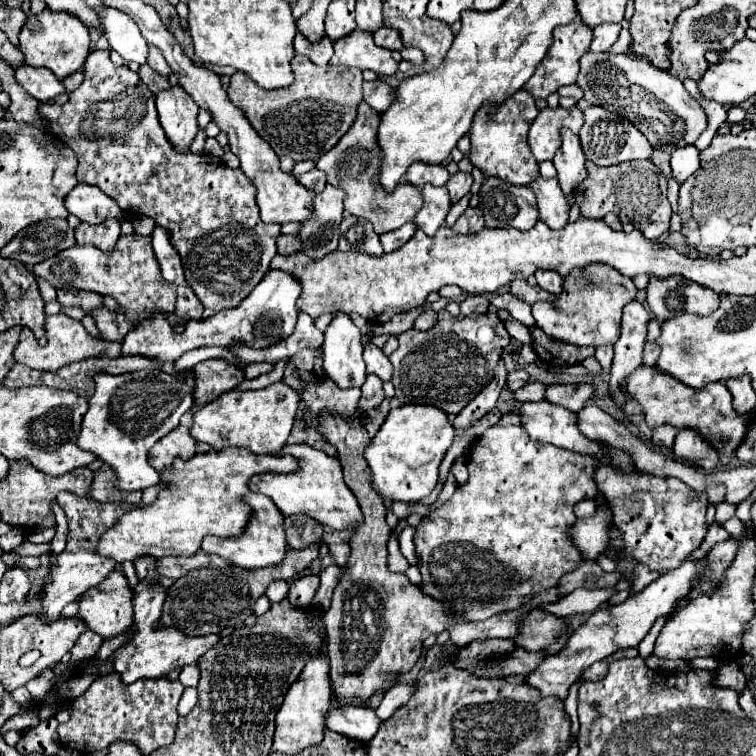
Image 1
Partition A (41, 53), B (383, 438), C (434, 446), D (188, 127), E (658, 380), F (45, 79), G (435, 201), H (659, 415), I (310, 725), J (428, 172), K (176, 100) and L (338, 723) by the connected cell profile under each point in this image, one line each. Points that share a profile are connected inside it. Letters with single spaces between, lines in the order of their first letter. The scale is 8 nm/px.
A
B C
D K
E H
F
G
I
J
L

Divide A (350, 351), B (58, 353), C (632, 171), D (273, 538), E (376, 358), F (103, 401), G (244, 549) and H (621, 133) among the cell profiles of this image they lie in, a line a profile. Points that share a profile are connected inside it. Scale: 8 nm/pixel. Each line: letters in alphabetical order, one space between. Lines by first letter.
A
B
C
D G
E
F
H

